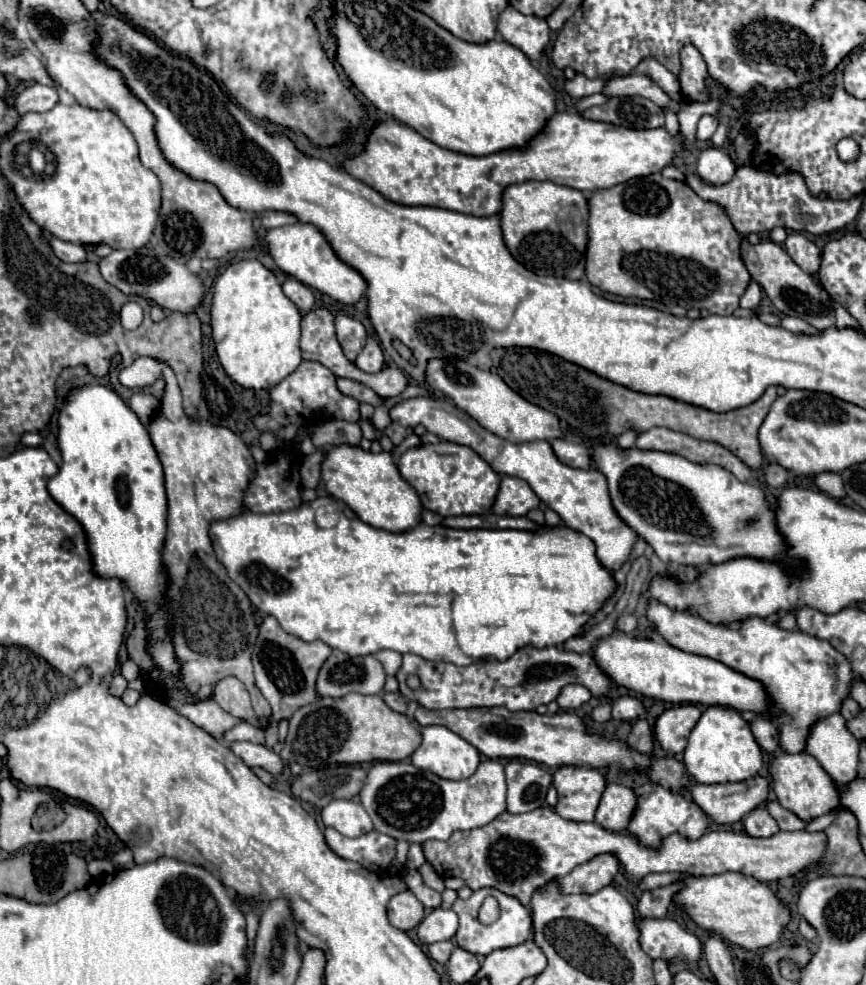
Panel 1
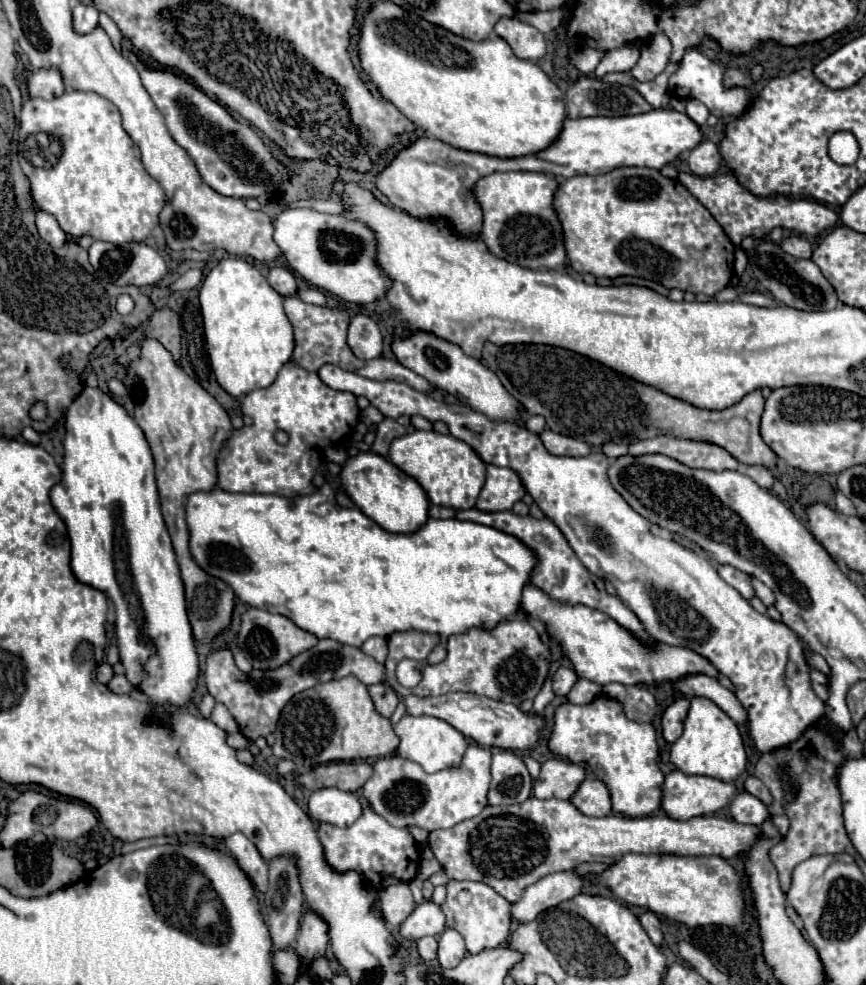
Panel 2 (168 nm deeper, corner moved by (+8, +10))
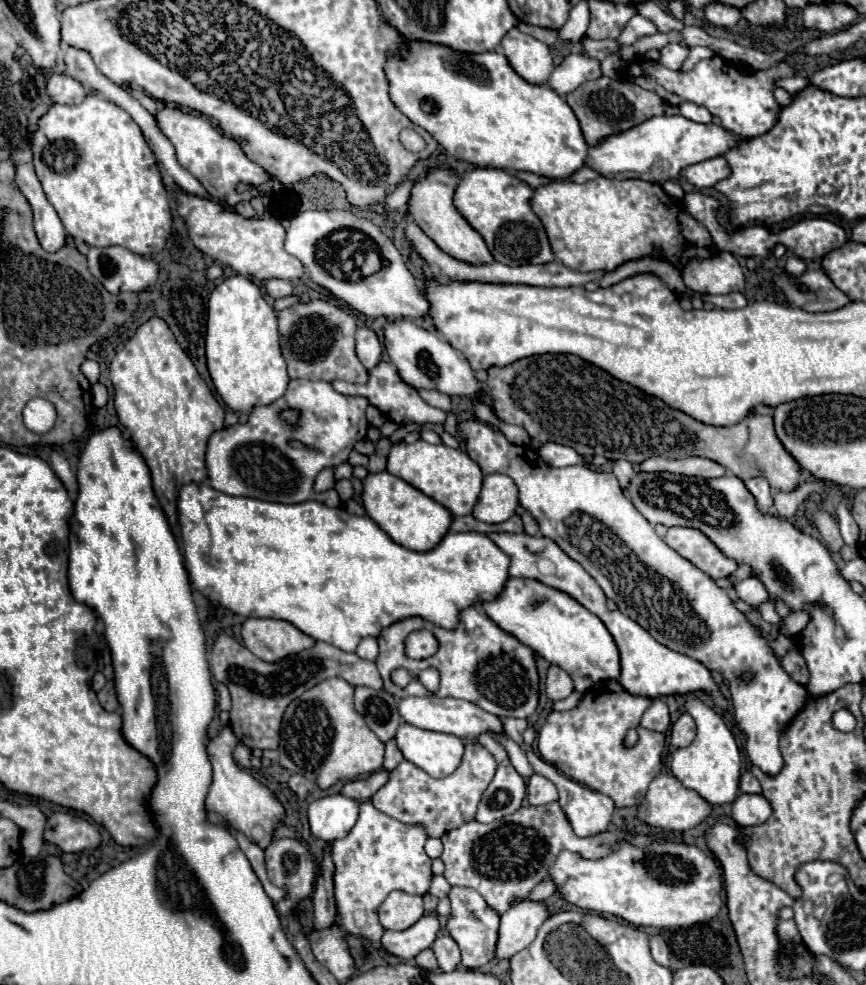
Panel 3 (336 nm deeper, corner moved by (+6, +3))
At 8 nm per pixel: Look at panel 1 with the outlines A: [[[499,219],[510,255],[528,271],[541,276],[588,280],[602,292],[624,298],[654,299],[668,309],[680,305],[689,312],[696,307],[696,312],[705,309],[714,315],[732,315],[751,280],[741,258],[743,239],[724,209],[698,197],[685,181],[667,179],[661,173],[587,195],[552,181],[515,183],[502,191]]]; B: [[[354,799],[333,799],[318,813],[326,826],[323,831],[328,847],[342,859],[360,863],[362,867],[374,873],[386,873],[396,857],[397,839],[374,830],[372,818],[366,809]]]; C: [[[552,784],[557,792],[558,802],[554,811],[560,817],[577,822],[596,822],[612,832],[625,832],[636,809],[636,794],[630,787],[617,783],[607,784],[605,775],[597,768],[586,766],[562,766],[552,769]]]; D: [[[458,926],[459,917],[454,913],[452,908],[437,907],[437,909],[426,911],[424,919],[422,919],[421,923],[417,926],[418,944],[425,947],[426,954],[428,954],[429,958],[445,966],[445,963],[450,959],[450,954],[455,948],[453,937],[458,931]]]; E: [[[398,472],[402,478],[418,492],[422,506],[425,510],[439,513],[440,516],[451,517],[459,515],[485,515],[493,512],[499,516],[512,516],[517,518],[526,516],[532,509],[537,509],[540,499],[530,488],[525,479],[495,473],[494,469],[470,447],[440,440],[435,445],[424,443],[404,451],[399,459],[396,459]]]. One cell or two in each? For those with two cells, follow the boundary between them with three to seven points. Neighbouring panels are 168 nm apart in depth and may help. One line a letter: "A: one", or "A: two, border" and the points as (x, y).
A: two, border (586, 195), (588, 214), (584, 263), (585, 279)
B: two, border (326, 828), (332, 826), (351, 837), (373, 830)
C: two, border (607, 784), (601, 793), (595, 809), (595, 821)
D: two, border (452, 940), (439, 940), (425, 947)
E: two, border (500, 475), (498, 490), (495, 494), (491, 511)

